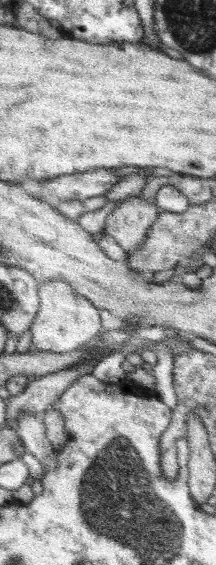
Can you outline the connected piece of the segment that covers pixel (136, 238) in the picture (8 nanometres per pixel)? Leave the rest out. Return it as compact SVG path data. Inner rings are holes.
M136 196L126 198L108 214L104 232L112 235L126 252L139 250L159 217L156 206Z

